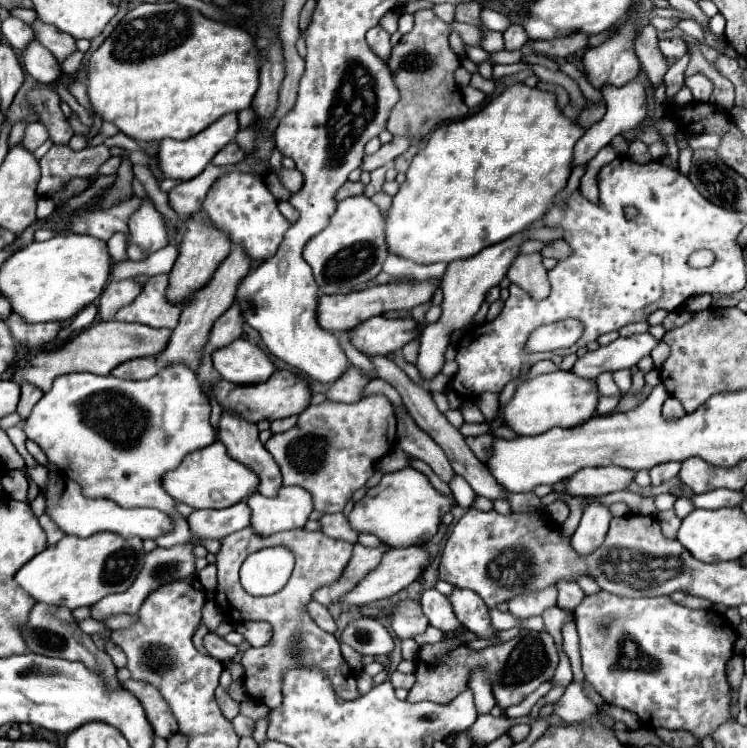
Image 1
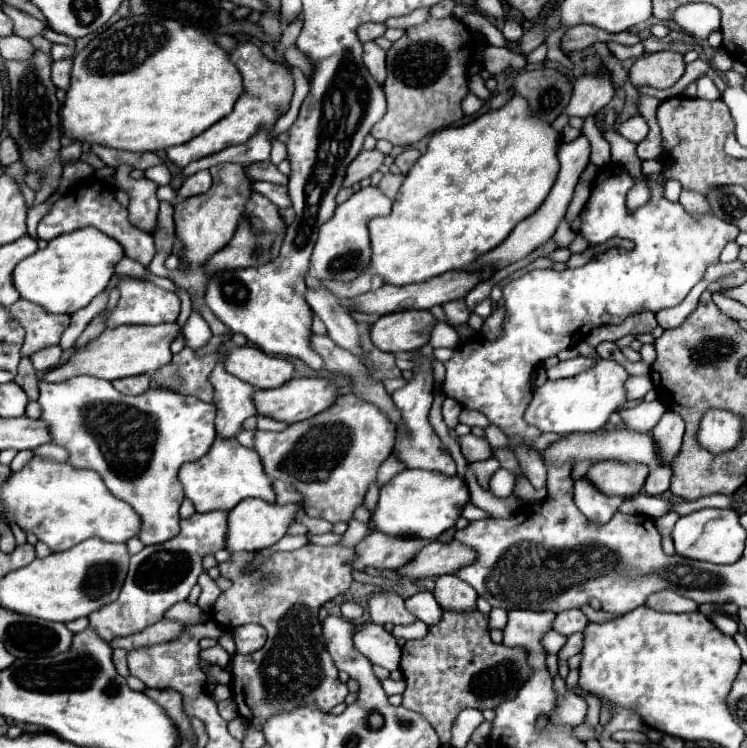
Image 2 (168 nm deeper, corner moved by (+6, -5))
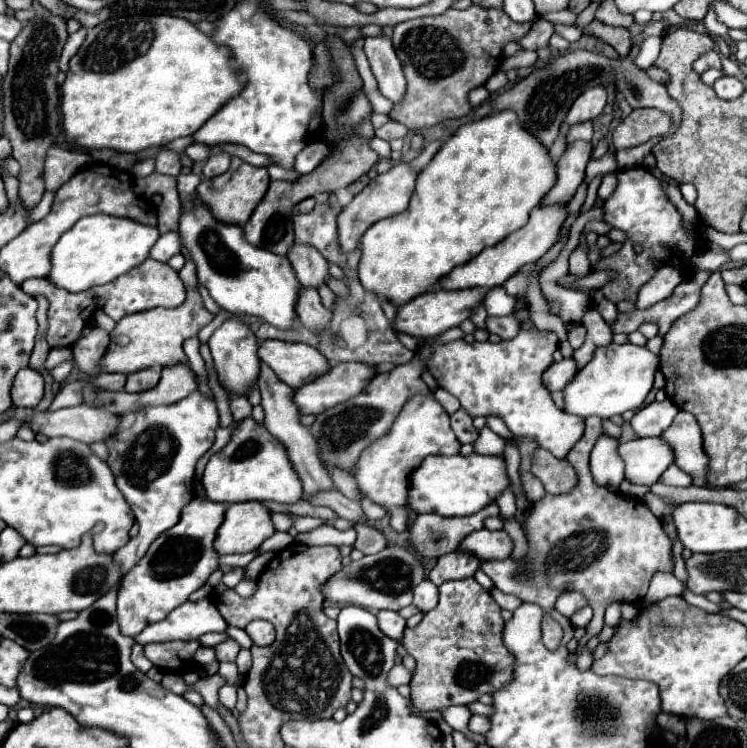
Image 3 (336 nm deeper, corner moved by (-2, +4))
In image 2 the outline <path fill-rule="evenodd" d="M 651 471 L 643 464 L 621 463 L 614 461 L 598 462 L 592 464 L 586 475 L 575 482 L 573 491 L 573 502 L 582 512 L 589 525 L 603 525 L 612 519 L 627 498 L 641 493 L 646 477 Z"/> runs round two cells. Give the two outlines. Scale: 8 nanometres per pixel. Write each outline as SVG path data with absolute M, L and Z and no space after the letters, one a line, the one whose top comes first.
M605 461L592 464L583 478L602 494L629 498L642 492L649 471L643 464Z
M583 477L574 484L573 502L589 525L608 523L626 500L627 497L602 494Z

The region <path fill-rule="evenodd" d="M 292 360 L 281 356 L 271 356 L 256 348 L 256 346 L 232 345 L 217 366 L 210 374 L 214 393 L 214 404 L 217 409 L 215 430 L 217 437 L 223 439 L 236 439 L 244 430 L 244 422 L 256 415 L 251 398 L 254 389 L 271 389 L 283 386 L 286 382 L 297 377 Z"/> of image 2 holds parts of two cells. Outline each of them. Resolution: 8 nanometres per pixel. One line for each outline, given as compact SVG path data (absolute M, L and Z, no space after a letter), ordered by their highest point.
M256 346L229 347L223 357L226 372L254 386L254 389L271 389L283 386L297 377L292 360L271 356Z
M223 359L214 367L209 380L215 390L213 403L217 409L217 437L236 439L244 430L245 420L256 415L256 407L251 398L254 386L226 372Z

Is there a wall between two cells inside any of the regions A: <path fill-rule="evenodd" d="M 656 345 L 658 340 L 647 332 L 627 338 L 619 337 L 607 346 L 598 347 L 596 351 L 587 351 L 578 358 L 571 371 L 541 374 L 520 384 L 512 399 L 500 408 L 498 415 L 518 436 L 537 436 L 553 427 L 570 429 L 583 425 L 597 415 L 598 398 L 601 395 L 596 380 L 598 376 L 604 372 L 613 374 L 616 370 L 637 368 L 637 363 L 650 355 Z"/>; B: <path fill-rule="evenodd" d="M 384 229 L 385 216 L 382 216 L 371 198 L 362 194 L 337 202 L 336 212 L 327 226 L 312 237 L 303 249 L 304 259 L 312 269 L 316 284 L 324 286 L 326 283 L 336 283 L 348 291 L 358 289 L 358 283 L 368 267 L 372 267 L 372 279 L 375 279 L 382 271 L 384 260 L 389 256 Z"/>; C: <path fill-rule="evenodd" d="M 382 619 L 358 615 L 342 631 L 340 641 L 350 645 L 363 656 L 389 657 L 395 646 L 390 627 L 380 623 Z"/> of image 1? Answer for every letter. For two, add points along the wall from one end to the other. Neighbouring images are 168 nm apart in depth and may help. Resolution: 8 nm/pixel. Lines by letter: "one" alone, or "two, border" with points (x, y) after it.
A: two, border (571, 371), (587, 379), (595, 379)
B: one
C: one

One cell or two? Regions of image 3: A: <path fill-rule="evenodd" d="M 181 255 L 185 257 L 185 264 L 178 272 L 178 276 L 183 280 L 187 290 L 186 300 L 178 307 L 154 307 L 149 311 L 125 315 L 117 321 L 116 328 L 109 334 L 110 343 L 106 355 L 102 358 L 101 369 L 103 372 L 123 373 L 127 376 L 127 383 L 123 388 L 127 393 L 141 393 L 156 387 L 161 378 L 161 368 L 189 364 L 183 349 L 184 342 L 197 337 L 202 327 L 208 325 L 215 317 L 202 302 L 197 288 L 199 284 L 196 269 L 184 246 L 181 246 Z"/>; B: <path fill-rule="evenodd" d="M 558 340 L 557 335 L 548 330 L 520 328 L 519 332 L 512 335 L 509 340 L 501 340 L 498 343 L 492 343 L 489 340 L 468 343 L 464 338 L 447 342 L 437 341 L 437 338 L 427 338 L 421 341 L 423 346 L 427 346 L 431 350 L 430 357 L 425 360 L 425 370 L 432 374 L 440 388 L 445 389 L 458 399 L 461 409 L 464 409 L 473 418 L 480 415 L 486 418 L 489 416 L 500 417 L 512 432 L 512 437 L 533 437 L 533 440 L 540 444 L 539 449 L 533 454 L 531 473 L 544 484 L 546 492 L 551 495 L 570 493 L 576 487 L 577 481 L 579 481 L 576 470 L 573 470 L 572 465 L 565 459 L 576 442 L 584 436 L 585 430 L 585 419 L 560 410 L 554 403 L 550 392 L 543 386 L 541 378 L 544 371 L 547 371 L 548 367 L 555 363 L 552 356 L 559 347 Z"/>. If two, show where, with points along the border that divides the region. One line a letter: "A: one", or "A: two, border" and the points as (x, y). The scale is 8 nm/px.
A: two, border (159, 369), (157, 367), (141, 368), (127, 376)
B: two, border (540, 447), (542, 446), (556, 457), (564, 460)

